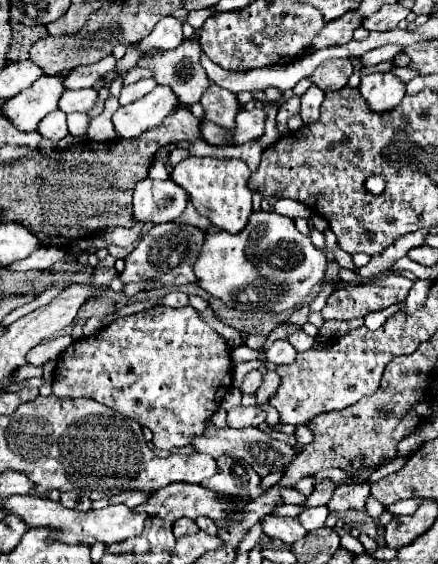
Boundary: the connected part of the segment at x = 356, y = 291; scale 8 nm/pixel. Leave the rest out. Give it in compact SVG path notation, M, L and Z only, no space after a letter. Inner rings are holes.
M390 273L376 283L338 289L328 297L322 309L324 319L354 319L364 317L372 311L386 309L390 305L402 303L408 297L410 279Z

